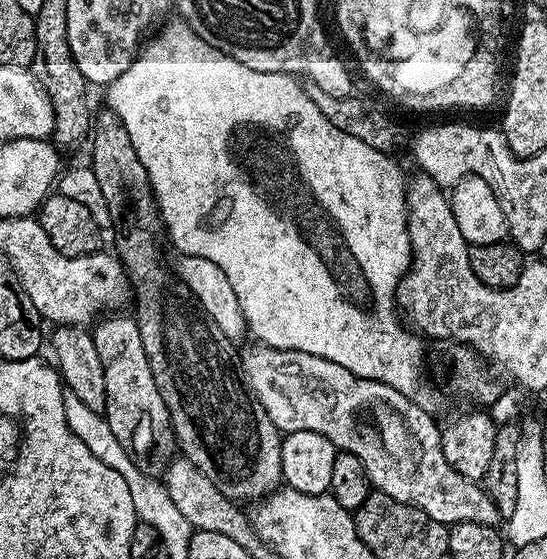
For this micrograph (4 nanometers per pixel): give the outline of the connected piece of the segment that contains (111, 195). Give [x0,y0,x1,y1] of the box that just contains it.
[90,109,282,501]

